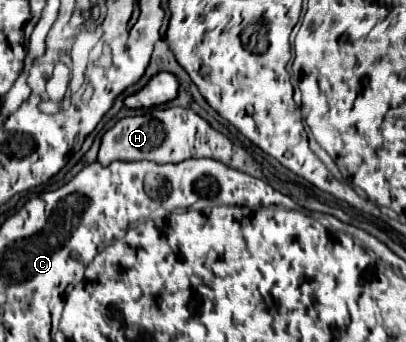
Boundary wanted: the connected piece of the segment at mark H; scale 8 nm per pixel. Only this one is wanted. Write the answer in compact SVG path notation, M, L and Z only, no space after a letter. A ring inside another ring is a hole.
M154 108L146 114L128 116L118 120L104 136L98 152L100 164L110 164L114 160L152 160L158 164L182 162L188 158L212 158L222 164L244 170L248 152L232 144L222 132L214 130L204 118L194 114L190 108Z

